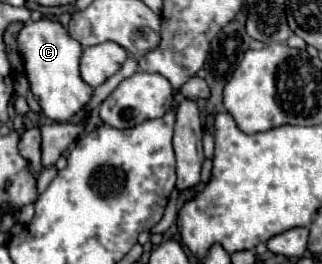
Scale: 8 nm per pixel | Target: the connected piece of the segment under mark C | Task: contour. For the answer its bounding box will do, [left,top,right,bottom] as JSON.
[19,19,93,121]

